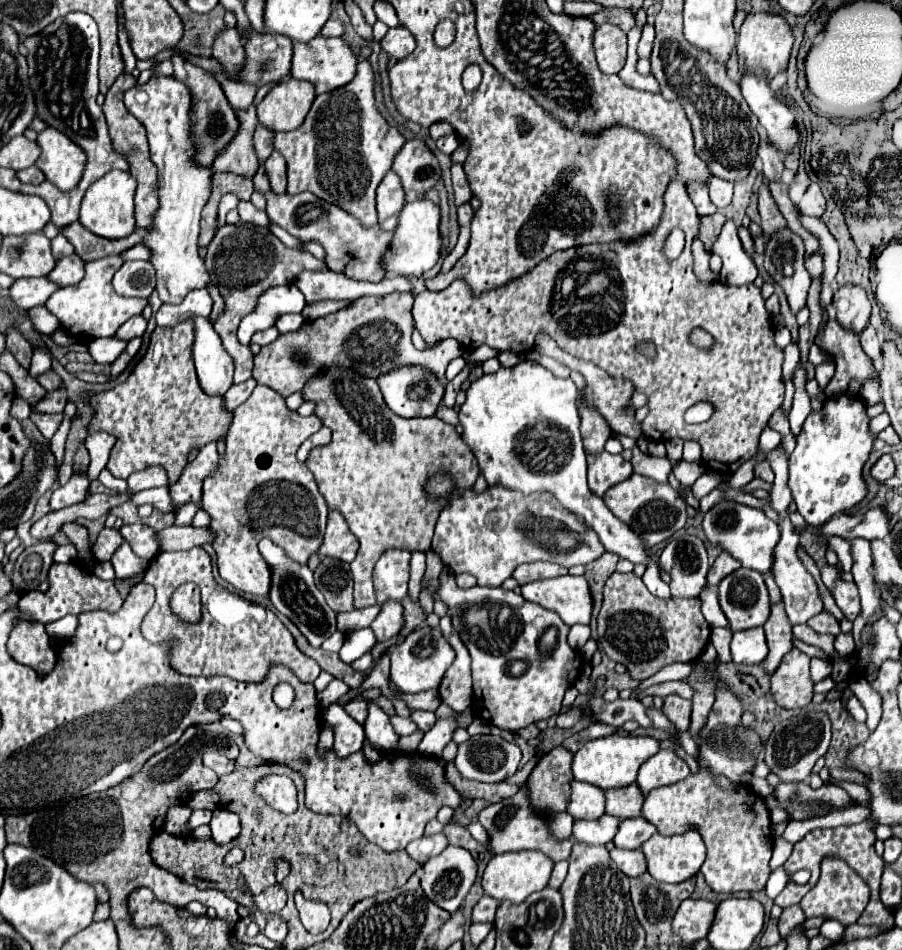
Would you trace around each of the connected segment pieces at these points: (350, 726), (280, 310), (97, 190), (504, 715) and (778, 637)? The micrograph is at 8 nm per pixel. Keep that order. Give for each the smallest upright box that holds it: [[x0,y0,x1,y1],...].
[[320,704,364,758],[238,284,306,346],[80,170,136,240],[438,566,582,732],[762,600,792,674]]

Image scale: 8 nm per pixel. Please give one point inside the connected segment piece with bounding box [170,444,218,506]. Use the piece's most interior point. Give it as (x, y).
(188, 488)

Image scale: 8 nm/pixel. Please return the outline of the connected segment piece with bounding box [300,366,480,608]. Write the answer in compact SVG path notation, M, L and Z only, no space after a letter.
M330 366L318 376L312 376L304 384L300 394L306 402L316 404L314 414L318 414L322 424L332 430L332 442L324 448L312 450L306 466L314 474L316 484L328 502L328 508L342 512L352 534L360 542L360 550L350 564L354 574L354 604L356 608L374 606L376 594L372 586L372 570L382 552L386 552L388 548L404 548L410 552L430 550L434 524L442 510L442 504L426 500L422 488L426 478L436 472L450 472L460 490L470 488L480 474L478 460L474 460L474 454L470 452L470 448L466 448L464 440L452 424L446 424L440 418L398 418L398 414L394 414L386 406L376 378L362 376L352 368Z

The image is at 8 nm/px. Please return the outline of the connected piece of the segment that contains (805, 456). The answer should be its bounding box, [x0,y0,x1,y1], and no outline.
[790,394,876,528]

